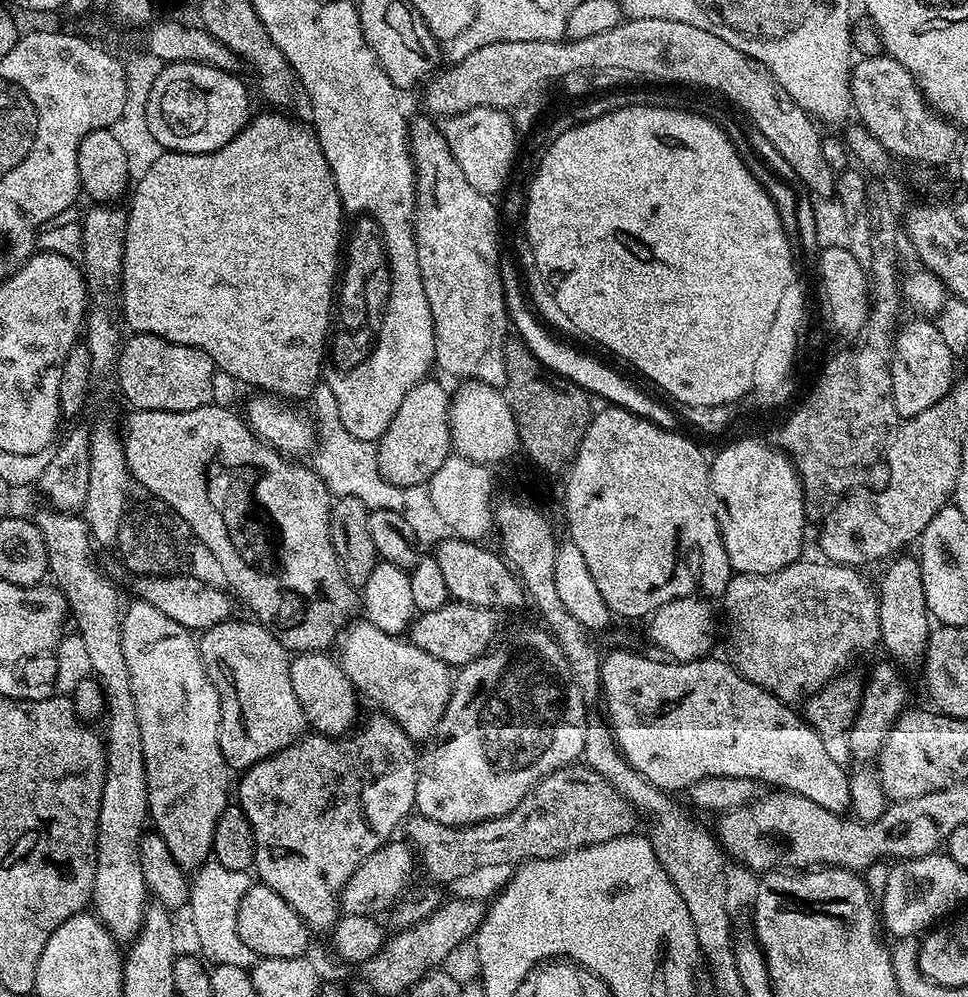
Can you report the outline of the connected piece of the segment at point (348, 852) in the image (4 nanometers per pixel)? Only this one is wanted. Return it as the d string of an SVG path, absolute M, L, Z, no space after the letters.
M376 715L365 722L364 732L356 730L339 738L308 734L308 737L297 739L283 751L265 756L253 768L247 769L241 775L244 777L240 785L234 788L235 799L236 796L240 799L237 800L238 807L244 811L252 827L254 872L259 883L285 900L313 933L333 931L342 916L340 892L346 882L350 882L354 870L375 853L372 844L376 844L376 840L372 840L372 832L364 828L360 812L356 812L356 808L364 808L368 800L380 808L380 792L372 796L368 780L372 780L372 776L384 776L384 812L388 812L388 816L392 816L392 800L396 800L396 816L400 816L400 800L416 802L416 783L420 773L417 741L408 737L388 715Z

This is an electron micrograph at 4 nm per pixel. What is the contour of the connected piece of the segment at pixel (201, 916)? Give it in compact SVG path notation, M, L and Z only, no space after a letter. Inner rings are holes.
M215 862L205 863L193 876L190 880L190 909L192 928L200 943L199 955L212 966L225 964L251 969L258 957L238 934L238 906L246 890L252 888L253 877L248 872L227 872L221 864Z

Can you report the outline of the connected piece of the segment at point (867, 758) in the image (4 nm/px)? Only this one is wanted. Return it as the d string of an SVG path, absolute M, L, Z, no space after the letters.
M887 663L878 665L869 676L866 676L856 720L846 732L848 752L852 755L853 762L856 763L853 768L850 768L848 777L850 798L852 799L851 811L856 820L864 821L865 824L883 821L886 816L884 811L890 807L890 801L882 790L880 774L872 765L875 765L876 759L880 757L882 742L888 737L888 732L896 725L900 713L905 711L906 705L909 703L909 701L907 702L908 684L900 677L901 669L895 663Z

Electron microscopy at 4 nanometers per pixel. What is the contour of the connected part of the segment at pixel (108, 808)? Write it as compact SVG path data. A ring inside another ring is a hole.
M134 710L127 711L107 713L109 716L108 736L106 735L104 740L104 785L96 827L96 873L90 901L91 907L96 907L96 919L120 946L130 945L139 934L146 901L150 896L143 880L138 854L139 838L146 831L150 820L146 766L142 754L142 730L138 726L138 714Z

